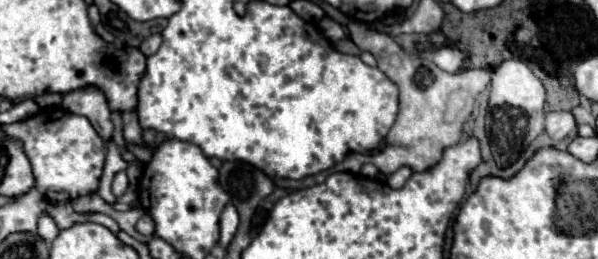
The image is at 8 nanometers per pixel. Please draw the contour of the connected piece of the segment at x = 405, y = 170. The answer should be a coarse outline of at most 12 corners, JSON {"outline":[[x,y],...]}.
{"outline":[[400,167],[386,179],[390,187],[398,189],[410,179],[412,169]]}

